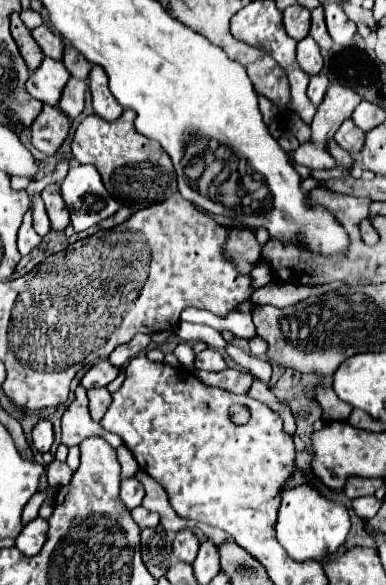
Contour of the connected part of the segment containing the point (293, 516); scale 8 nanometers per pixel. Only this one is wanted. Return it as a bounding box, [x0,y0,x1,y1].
[276,485,350,561]

